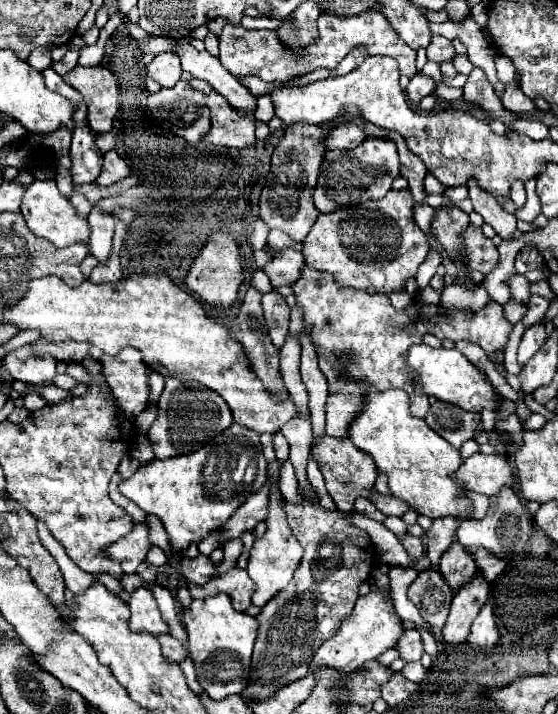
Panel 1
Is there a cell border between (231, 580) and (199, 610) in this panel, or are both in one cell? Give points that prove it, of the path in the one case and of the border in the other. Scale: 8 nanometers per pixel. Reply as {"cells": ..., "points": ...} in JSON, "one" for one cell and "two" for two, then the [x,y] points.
{"cells":"two","points":[[193,600],[204,600],[223,593],[230,596],[232,607],[235,607],[236,611],[246,612]]}

